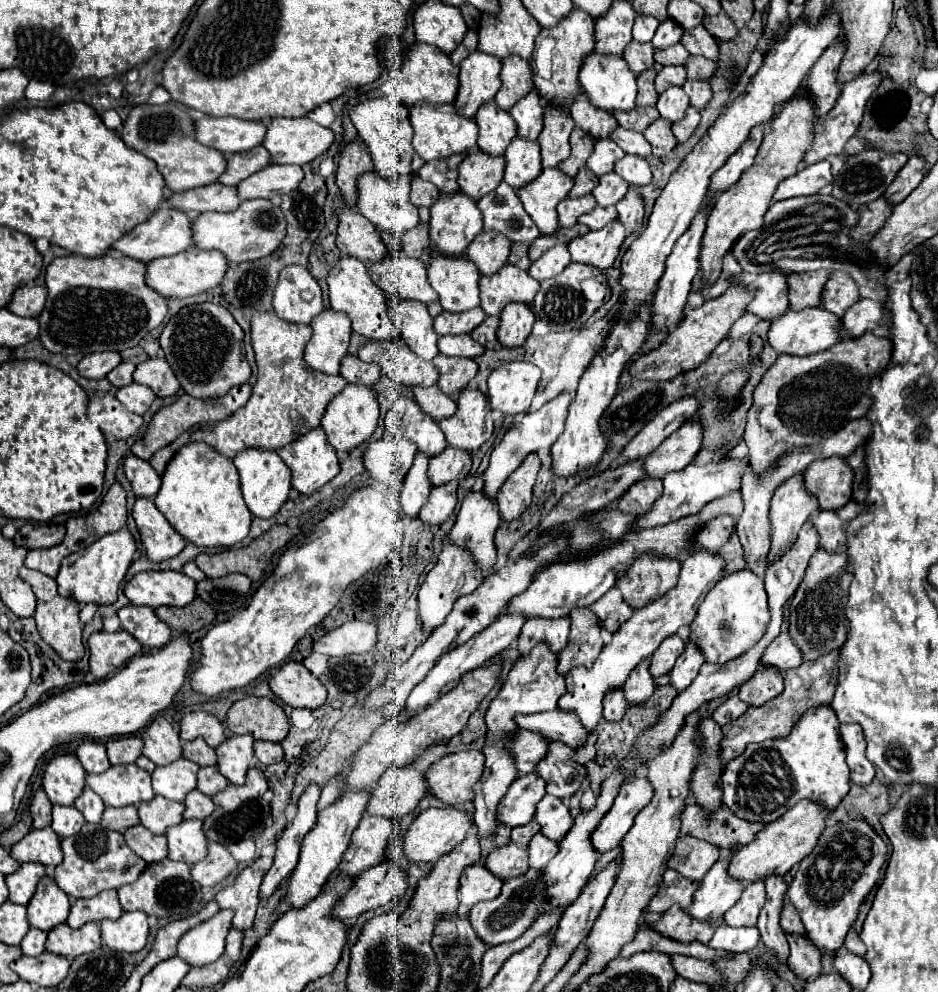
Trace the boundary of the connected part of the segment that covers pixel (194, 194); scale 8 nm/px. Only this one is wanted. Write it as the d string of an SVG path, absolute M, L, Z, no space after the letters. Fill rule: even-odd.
M215 182L203 188L193 188L187 192L173 194L169 202L175 208L187 212L190 218L196 218L207 211L231 212L231 210L237 210L241 204L241 198L235 186L225 186L221 182Z

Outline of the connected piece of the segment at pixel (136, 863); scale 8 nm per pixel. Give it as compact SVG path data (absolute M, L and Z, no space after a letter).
M85 824L79 834L63 838L61 850L63 864L55 868L53 878L71 900L93 898L103 890L117 890L125 884L133 884L147 866L147 862L127 846L121 832L113 832L101 824Z

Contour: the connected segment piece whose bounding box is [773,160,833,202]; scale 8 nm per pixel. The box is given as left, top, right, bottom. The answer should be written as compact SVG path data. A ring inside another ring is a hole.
M817 162L811 164L803 170L799 170L793 176L787 176L775 190L773 194L773 202L785 200L785 198L793 198L793 196L811 196L817 194L823 186L833 182L833 174L831 174L831 164L825 162Z

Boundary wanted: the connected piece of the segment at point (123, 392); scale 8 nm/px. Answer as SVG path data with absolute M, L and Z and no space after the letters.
M133 382L127 388L119 388L117 390L117 400L127 410L143 416L151 408L151 404L155 400L155 392L151 388L147 388L147 386L139 386L139 384Z

